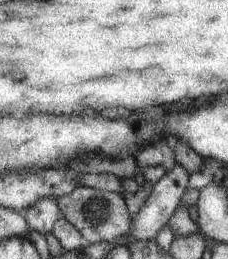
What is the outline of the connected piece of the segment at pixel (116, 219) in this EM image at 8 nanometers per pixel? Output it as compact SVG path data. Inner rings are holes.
M77 187L71 194L58 198L62 216L72 222L83 234L87 243L111 241L112 235L127 234L132 229L130 213L124 198L117 192L102 191L91 187Z

